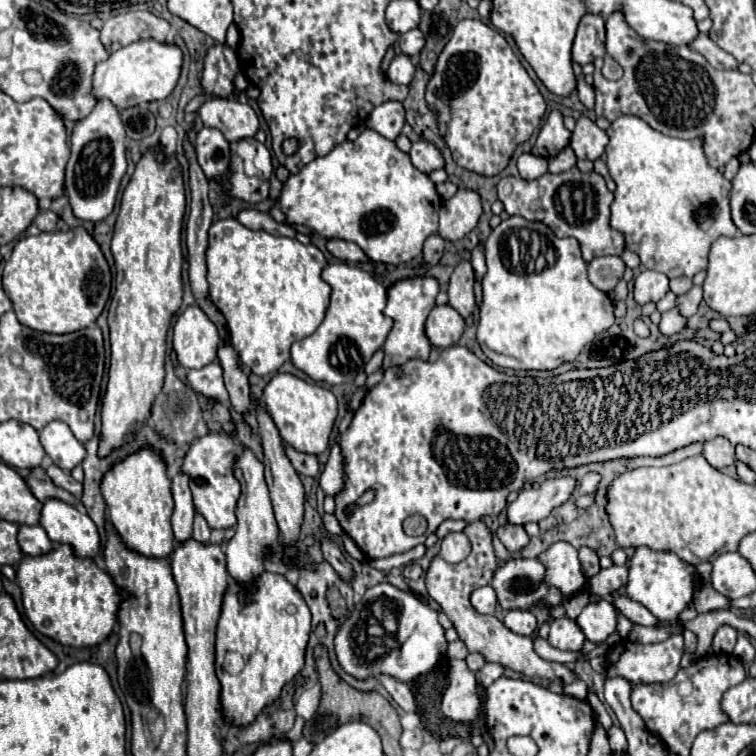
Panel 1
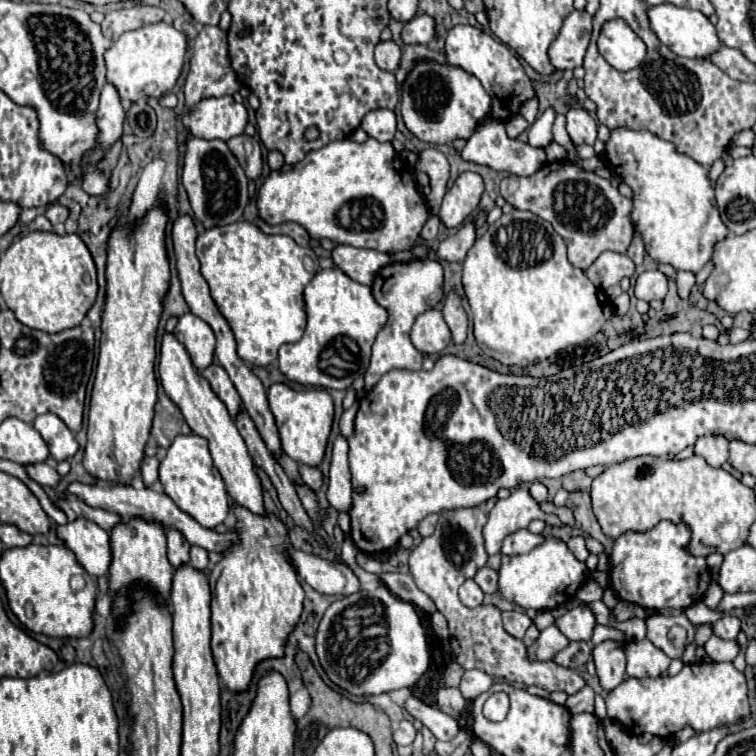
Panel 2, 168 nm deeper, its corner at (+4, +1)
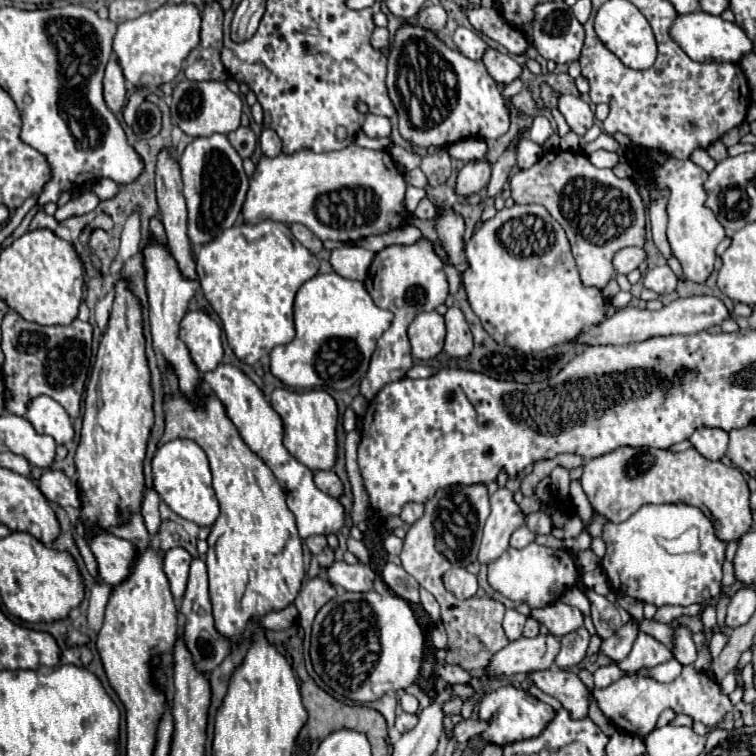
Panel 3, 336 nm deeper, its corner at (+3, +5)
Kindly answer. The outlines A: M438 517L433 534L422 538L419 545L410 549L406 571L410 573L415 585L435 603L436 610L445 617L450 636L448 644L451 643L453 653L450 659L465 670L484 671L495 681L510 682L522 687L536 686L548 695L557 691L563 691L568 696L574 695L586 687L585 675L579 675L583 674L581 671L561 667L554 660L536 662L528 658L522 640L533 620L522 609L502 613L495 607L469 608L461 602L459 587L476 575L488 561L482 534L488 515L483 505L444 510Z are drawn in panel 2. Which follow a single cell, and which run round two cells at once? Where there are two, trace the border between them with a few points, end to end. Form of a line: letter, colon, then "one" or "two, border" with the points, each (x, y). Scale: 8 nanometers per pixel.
A: two, border (502, 613), (502, 626), (512, 636), (521, 640)

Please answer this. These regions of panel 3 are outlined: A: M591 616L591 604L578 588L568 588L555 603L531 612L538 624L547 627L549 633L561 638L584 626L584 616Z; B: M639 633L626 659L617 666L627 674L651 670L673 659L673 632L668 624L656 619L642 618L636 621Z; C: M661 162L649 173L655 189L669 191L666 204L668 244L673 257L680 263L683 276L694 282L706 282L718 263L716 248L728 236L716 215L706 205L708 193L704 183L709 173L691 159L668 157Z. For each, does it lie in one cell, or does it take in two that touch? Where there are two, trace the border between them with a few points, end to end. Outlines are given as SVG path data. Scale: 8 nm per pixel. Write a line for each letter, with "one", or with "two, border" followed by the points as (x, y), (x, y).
A: two, border (558, 600), (575, 606), (583, 616)
B: two, border (639, 632), (650, 634), (670, 650)
C: one

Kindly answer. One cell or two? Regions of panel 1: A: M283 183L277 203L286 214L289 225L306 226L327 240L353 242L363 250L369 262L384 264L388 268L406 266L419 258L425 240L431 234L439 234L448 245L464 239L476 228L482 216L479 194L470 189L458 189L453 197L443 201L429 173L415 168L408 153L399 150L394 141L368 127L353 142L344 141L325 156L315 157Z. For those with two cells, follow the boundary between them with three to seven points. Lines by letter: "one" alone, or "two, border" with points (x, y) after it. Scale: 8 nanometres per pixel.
A: two, border (444, 201), (440, 205), (436, 233)

